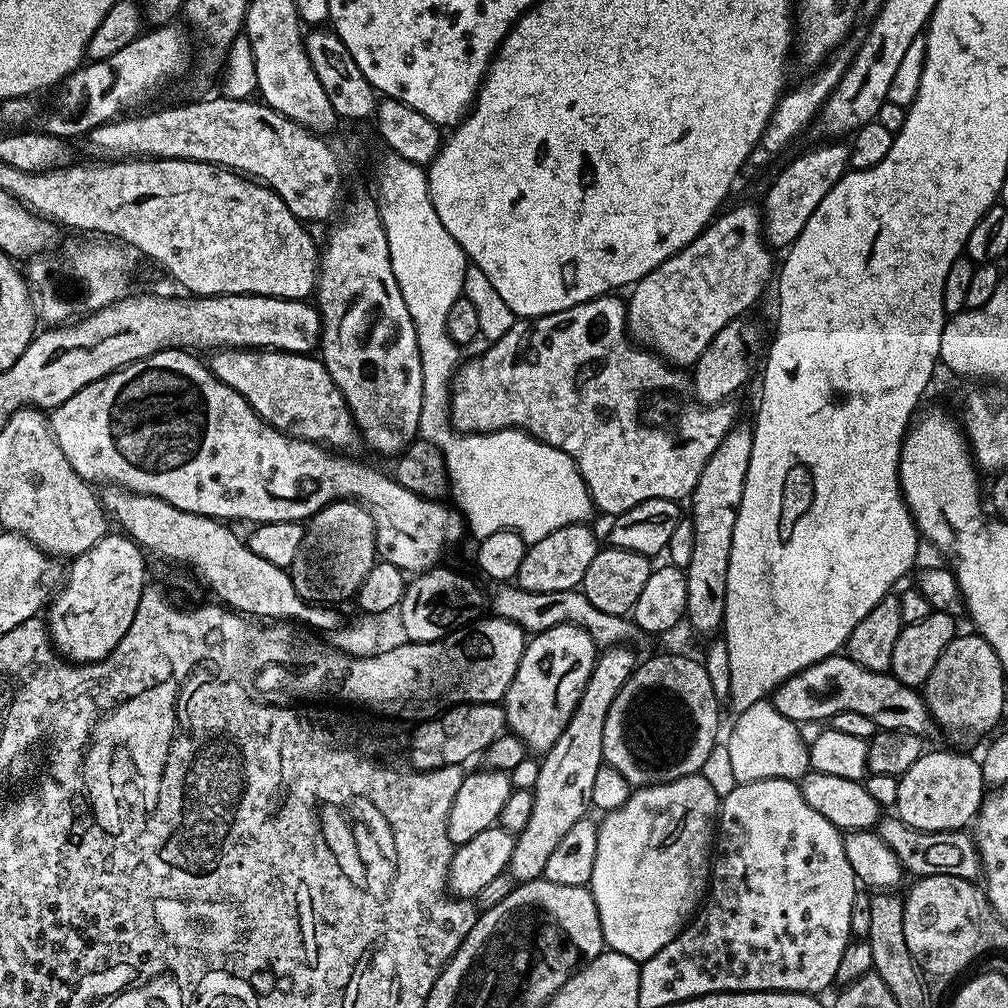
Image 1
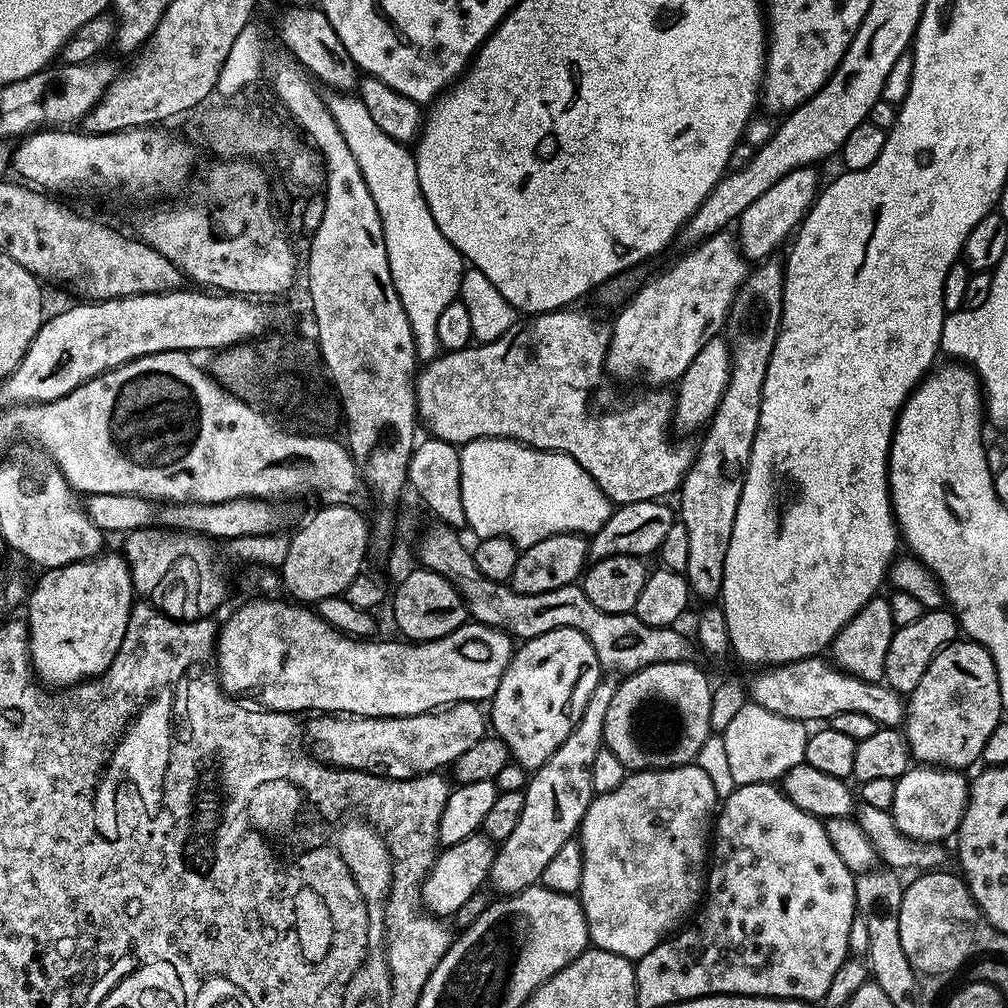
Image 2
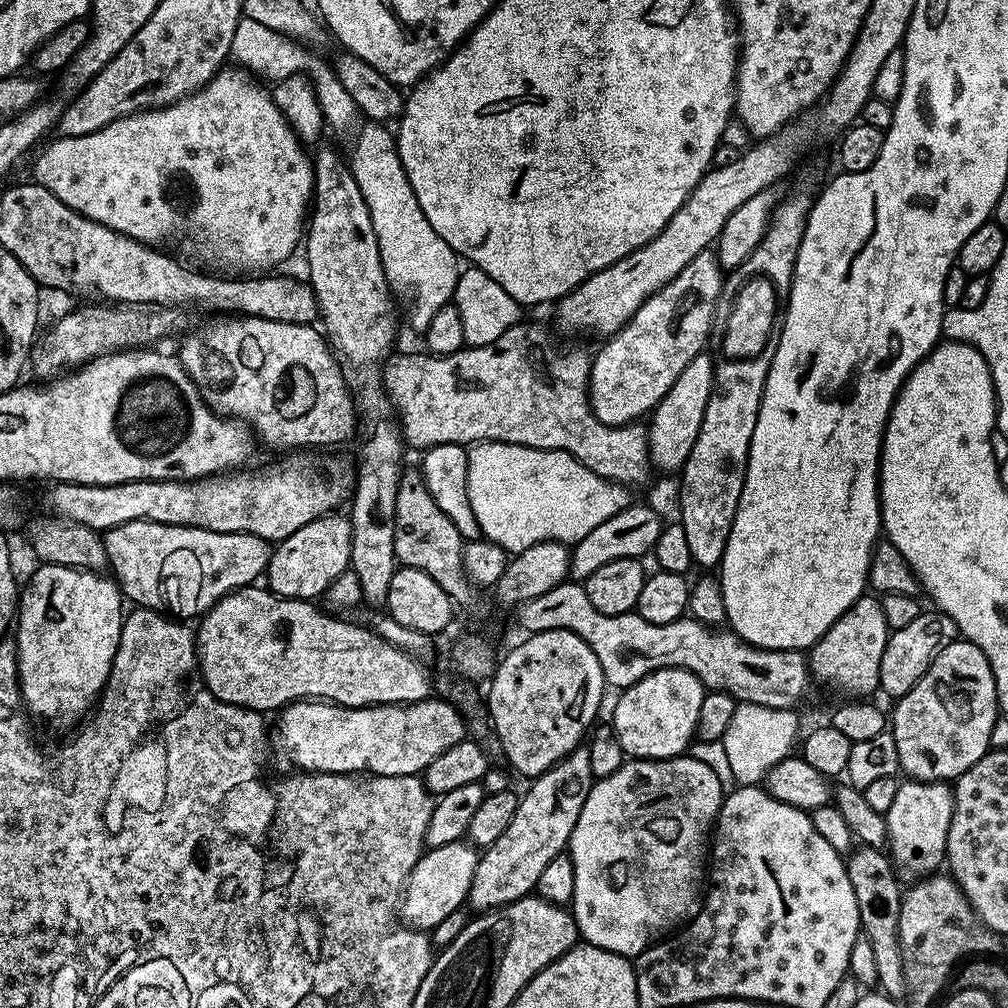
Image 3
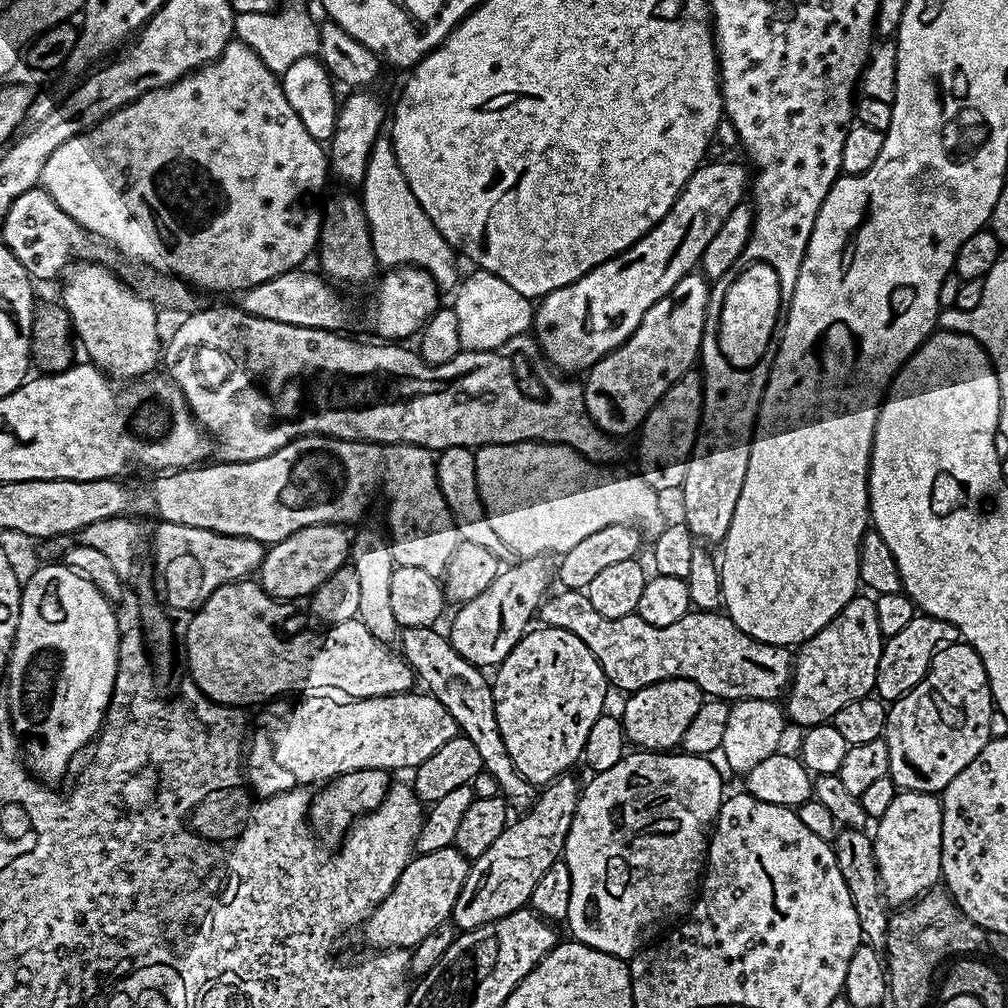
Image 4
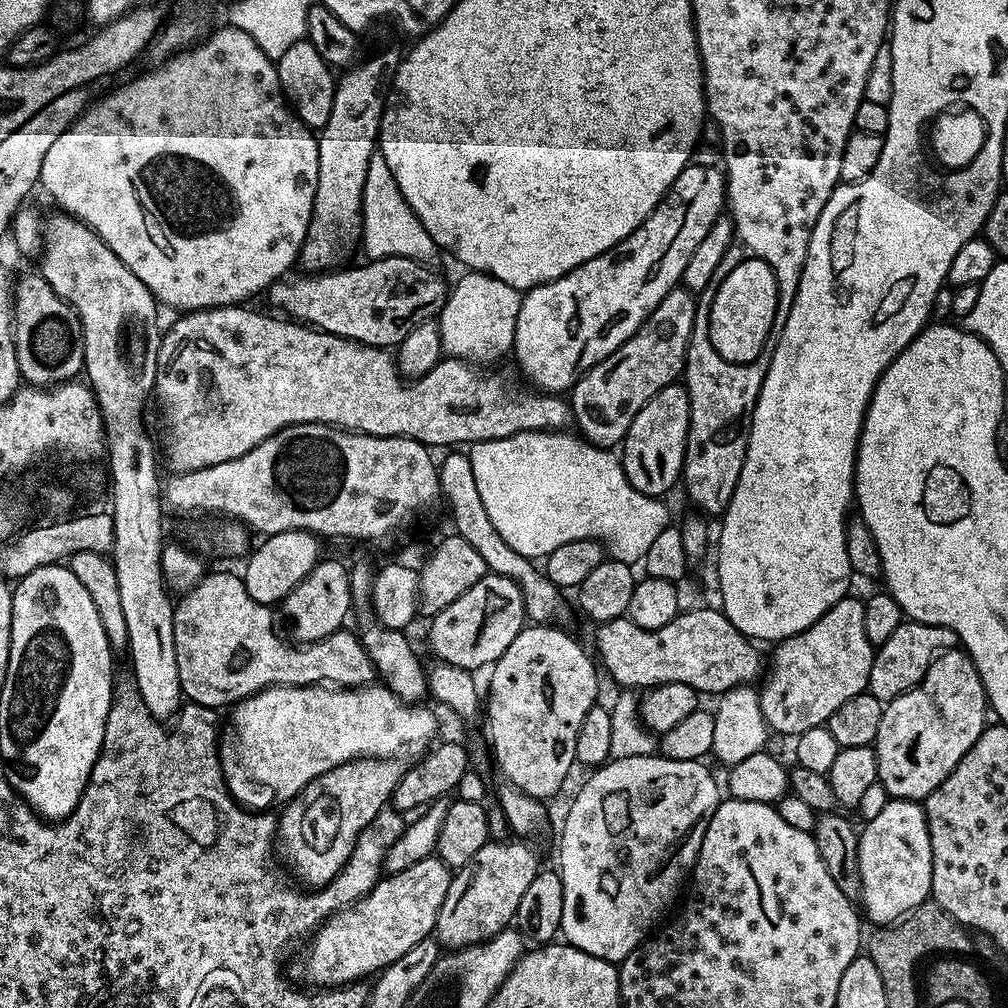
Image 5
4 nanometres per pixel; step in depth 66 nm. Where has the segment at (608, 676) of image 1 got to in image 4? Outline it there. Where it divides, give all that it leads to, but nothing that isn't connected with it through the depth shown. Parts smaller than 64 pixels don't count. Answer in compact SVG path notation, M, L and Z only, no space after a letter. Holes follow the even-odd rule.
M572 774L561 776L541 791L544 793L526 816L517 824L516 821L509 823L502 835L477 860L471 861L468 876L452 907L450 920L457 929L465 933L475 932L517 912L531 901L538 878L542 878L542 874L561 859L564 839L568 837L581 791L581 785L576 785Z

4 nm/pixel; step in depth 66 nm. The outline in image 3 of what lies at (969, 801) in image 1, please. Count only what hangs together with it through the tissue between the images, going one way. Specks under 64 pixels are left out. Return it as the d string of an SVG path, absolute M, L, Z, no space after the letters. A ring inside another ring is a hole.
M909 779L907 782L901 783L898 795L894 797L894 802L890 805L890 810L886 814L888 822L887 847L889 849L892 848L892 852L890 851L891 859L901 869L904 867L909 868L912 872L920 872L916 874L932 874L939 869L936 868L939 864L941 867L945 863L948 850L948 831L950 830L950 822L954 814L955 801L956 798L953 789L947 783L925 782L914 779Z

